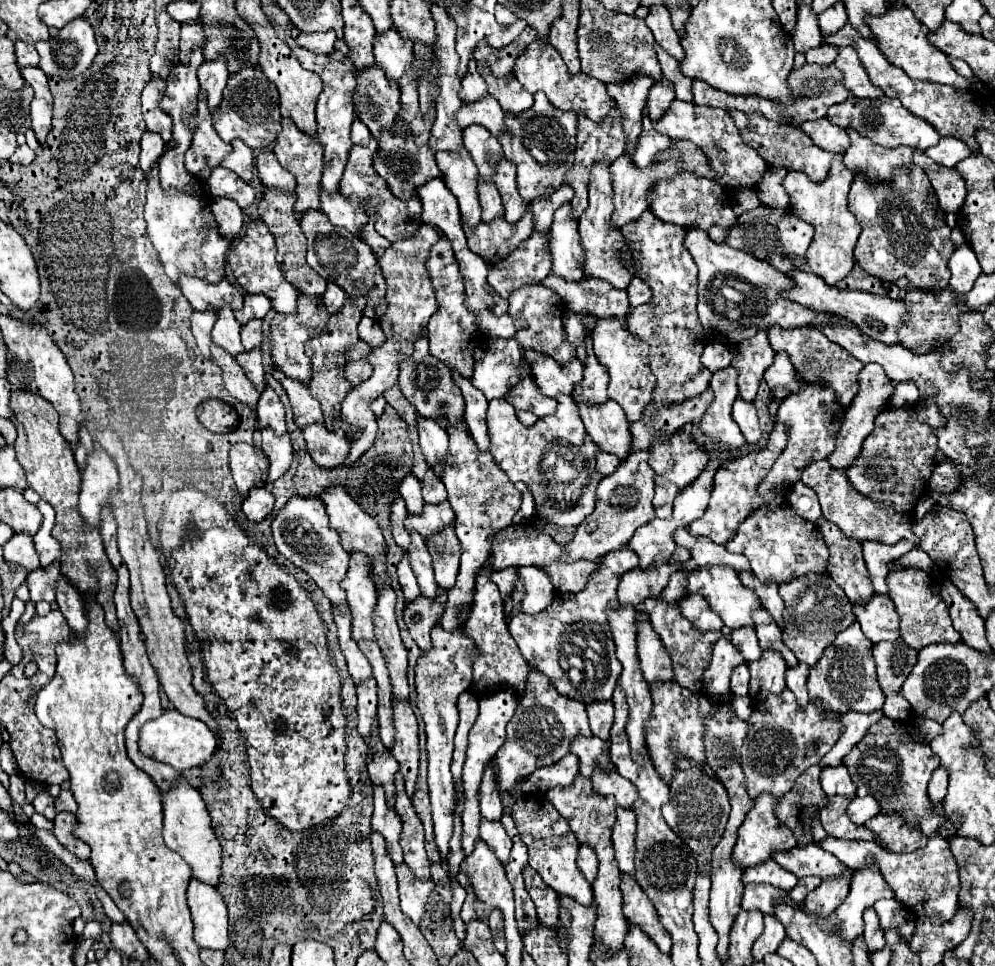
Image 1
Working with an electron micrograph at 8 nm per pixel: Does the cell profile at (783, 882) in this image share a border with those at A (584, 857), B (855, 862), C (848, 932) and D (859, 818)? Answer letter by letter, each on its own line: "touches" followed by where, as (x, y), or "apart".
A: apart
B: apart
C: apart
D: apart

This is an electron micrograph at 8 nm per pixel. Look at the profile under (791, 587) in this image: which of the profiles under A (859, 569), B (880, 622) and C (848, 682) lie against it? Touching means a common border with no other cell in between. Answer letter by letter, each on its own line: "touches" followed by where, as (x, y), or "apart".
A: touches (839, 587)
B: touches (853, 612)
C: touches (830, 643)

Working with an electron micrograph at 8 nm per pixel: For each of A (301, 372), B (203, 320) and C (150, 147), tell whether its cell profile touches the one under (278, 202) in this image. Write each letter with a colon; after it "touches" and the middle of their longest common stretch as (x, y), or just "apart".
A: touches (310, 295)
B: apart
C: apart

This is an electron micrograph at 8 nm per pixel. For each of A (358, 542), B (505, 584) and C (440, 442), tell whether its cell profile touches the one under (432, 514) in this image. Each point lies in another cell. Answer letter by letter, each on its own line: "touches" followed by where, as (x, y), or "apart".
A: apart
B: apart
C: apart

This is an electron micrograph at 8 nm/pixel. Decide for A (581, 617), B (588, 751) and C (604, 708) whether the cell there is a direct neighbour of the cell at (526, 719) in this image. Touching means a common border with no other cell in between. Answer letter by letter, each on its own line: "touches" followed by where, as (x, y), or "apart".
A: touches (555, 687)
B: touches (575, 737)
C: touches (587, 719)

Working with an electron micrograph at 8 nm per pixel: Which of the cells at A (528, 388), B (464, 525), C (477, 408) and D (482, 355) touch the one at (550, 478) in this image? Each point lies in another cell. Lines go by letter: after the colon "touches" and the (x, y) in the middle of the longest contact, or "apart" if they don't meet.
A: touches (551, 413)
B: touches (499, 467)
C: touches (486, 426)
D: touches (496, 398)

